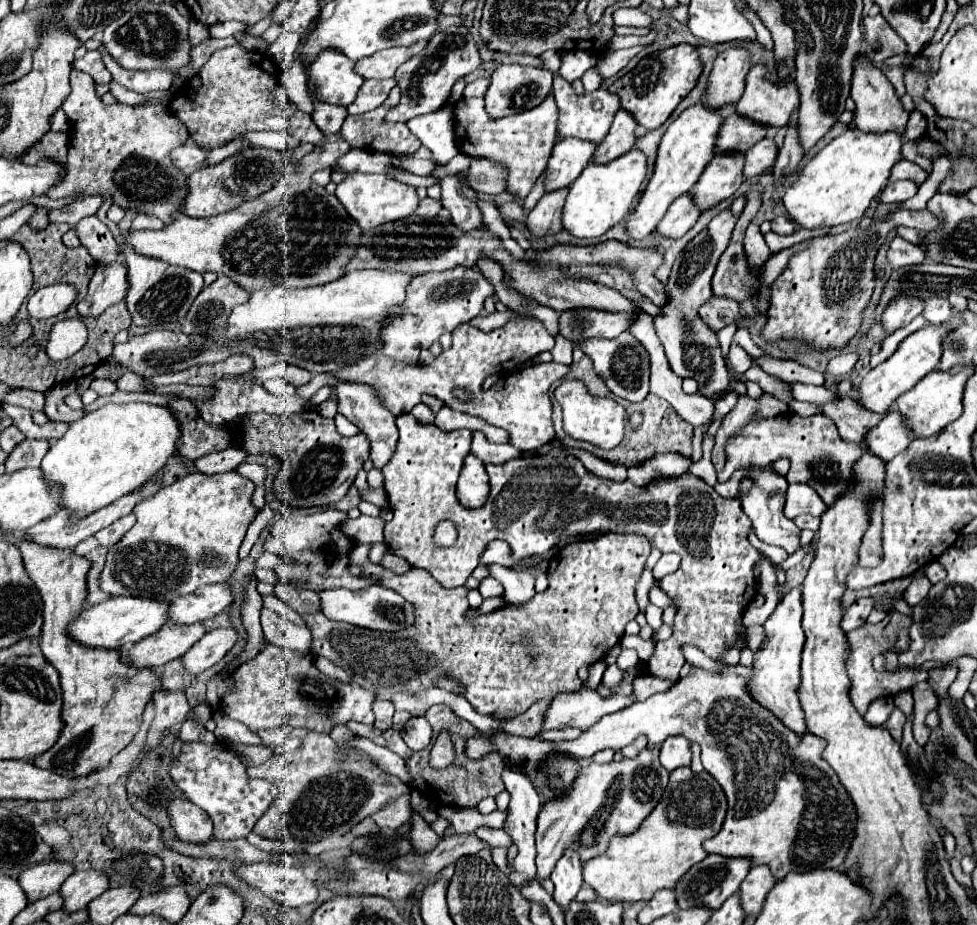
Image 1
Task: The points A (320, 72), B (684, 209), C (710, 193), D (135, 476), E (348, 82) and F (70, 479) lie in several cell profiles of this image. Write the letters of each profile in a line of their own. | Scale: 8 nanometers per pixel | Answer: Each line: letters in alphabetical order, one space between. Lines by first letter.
A E
B
C
D F

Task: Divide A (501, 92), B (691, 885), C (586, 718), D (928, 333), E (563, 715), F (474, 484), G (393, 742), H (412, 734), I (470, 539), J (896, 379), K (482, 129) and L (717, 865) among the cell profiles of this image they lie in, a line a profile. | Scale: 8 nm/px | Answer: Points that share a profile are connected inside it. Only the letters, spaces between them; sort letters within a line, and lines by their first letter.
A
B L
C E
D J
F
G
H
I
K

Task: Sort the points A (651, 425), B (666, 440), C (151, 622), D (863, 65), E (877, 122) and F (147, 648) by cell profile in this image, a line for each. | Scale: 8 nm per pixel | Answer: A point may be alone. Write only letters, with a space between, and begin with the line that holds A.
A B
C
D E
F

